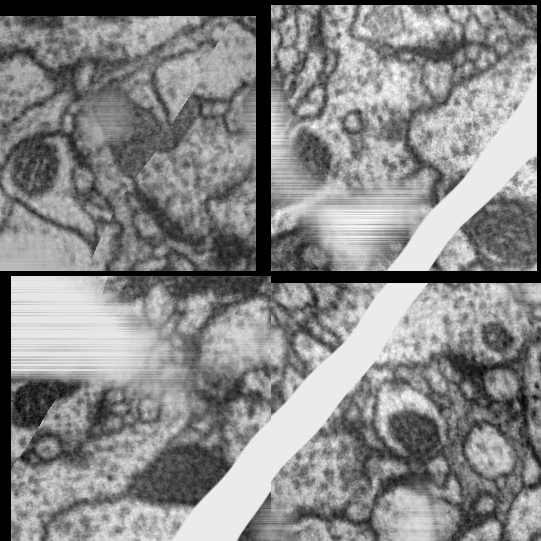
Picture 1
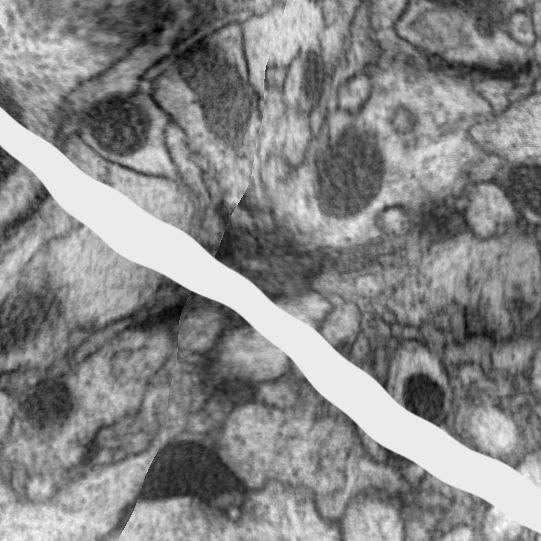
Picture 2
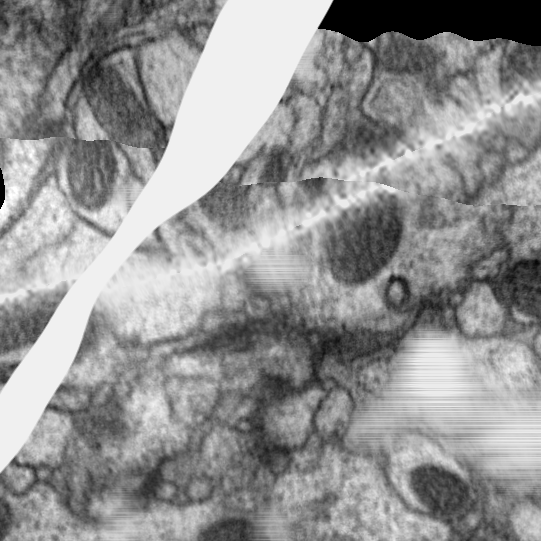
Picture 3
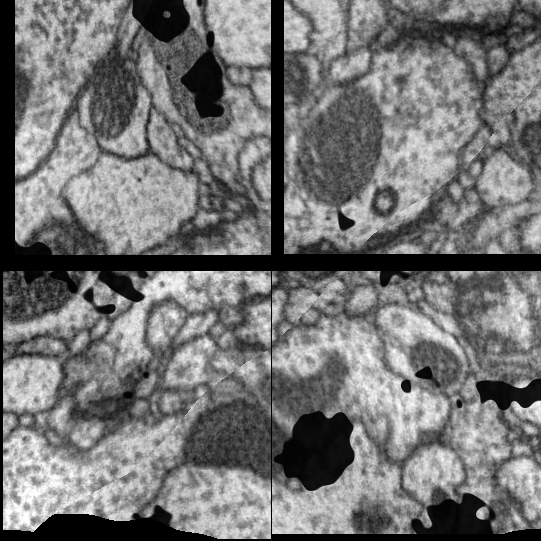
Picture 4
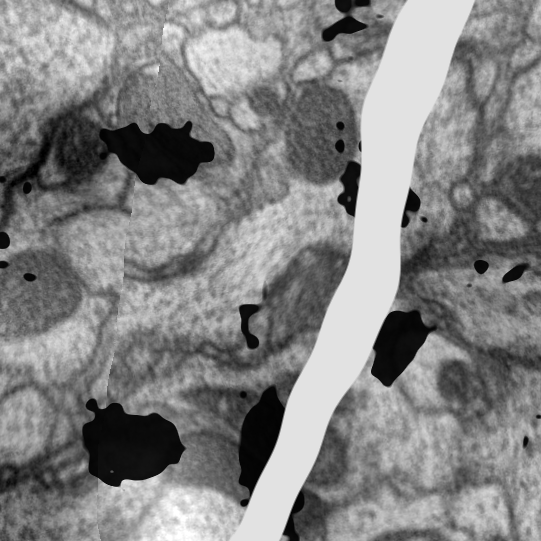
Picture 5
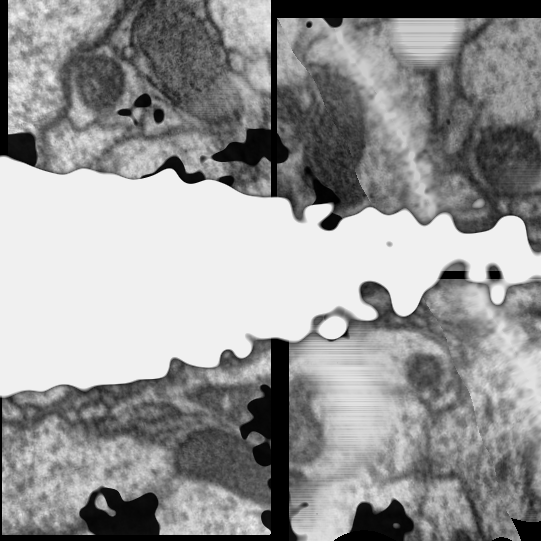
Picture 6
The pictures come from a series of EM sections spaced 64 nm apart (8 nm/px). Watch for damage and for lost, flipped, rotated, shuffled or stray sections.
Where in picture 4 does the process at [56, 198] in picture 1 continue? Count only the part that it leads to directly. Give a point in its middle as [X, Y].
[117, 108]

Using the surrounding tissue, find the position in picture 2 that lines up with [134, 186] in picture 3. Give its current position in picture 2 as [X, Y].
[175, 135]

